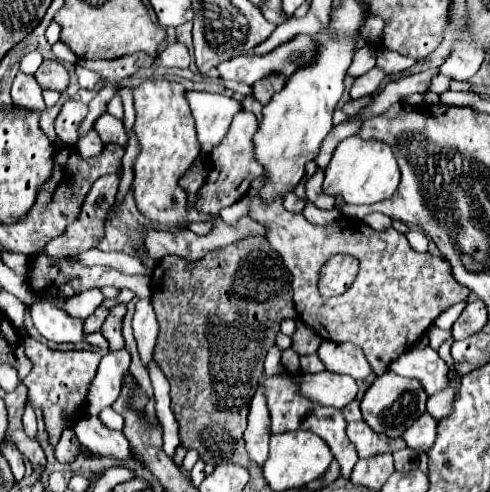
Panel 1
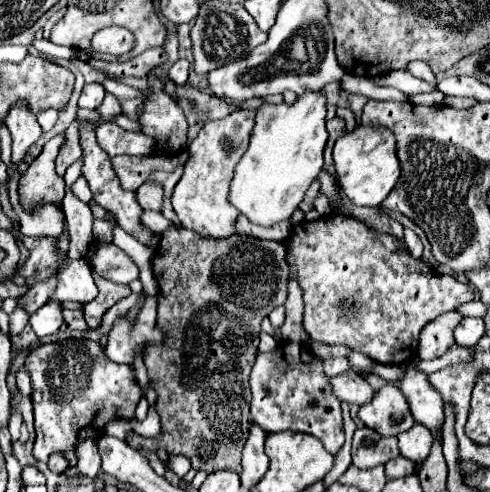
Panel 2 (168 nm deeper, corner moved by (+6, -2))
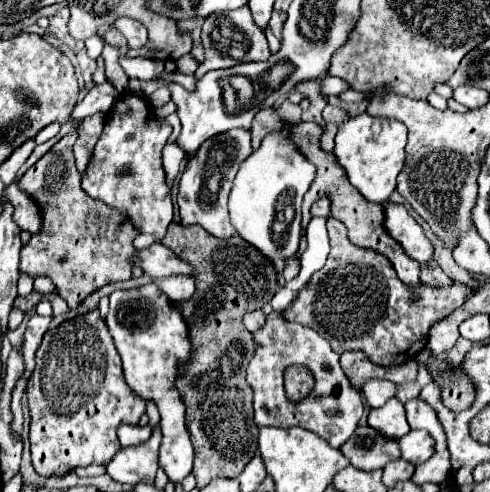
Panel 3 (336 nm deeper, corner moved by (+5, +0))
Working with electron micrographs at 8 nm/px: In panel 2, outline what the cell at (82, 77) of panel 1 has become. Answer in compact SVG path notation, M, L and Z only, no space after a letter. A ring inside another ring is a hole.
M86 83L82 89L78 105L86 107L86 109L96 109L102 103L104 95L106 95L106 89L100 83Z

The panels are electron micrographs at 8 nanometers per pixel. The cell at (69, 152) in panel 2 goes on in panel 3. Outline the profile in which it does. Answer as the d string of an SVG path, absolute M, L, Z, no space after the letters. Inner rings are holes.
M75 131L57 141L31 169L27 169L27 173L17 183L19 189L35 201L41 215L41 231L35 233L31 241L21 249L19 269L29 273L31 277L47 275L69 307L77 307L89 293L107 283L131 279L131 261L133 255L137 253L133 239L139 235L139 231L135 229L135 225L127 215L123 217L121 211L105 205L101 199L89 197L81 189L81 175L75 167L73 145L75 145Z

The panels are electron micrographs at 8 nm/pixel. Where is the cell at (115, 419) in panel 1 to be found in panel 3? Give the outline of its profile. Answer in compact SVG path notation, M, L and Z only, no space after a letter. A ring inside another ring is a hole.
M141 425L121 427L117 431L117 435L119 435L119 441L123 447L135 447L135 445L145 443L151 437L151 427L149 425L145 425L145 427L141 427Z

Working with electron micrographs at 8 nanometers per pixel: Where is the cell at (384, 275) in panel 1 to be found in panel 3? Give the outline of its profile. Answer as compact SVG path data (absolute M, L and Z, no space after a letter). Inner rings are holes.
M333 217L327 221L329 241L331 241L331 255L321 271L317 271L305 289L299 291L297 299L291 303L291 307L285 309L285 319L301 323L305 327L317 327L317 333L325 337L335 353L345 351L363 351L367 359L381 367L393 367L401 365L409 359L415 359L415 353L419 353L427 345L427 333L429 327L445 317L449 317L457 307L465 303L465 299L471 295L471 287L463 283L453 283L449 289L433 289L433 287L421 287L421 301L413 303L409 301L409 289L401 285L399 277L395 275L393 265L389 259L381 253L375 253L373 249L363 249L353 245L347 239L347 229Z

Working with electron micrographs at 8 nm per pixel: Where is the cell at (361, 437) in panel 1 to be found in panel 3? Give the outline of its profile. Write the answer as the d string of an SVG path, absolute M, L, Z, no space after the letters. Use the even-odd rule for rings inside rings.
M359 425L349 441L339 449L351 461L351 465L361 471L383 469L389 461L401 457L399 443L395 439L387 439L369 425Z

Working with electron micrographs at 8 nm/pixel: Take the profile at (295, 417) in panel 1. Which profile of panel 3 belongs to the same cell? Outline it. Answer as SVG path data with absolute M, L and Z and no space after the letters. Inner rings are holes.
M273 311L265 315L265 323L253 333L253 341L257 343L255 355L247 367L247 383L255 391L253 407L255 407L255 423L259 427L271 425L271 427L305 427L307 431L317 433L321 439L325 439L331 447L341 447L345 443L361 415L363 415L363 399L361 393L351 387L349 379L345 377L339 355L333 353L329 343L313 329L287 321L279 311ZM289 365L305 365L311 369L315 377L315 387L311 395L299 403L293 403L285 397L283 389L283 371Z

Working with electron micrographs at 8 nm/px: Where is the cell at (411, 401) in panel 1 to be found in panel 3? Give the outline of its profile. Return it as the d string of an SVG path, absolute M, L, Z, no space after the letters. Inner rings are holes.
M393 397L393 401L387 401L379 409L371 409L369 413L369 427L377 429L385 437L401 439L405 433L409 433L409 423L405 421L405 409L399 399Z

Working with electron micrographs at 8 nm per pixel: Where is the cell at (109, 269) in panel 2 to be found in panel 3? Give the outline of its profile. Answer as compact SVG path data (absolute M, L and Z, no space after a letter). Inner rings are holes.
M155 243L143 251L139 251L133 259L135 265L139 265L147 275L151 277L171 277L171 275L187 275L195 277L195 269L179 259L171 249L167 249L161 243Z

